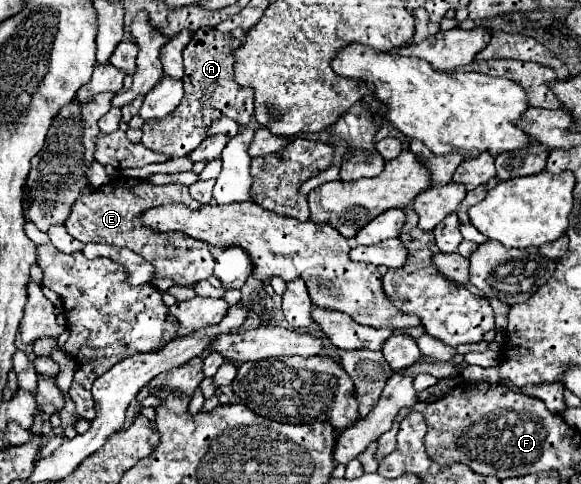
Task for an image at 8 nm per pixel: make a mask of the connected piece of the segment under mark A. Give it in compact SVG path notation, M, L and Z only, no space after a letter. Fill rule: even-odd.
M201 28L193 34L191 42L183 50L183 64L185 64L185 96L181 104L163 120L149 120L143 124L141 144L145 148L153 148L155 152L169 154L173 158L187 156L193 152L203 140L205 130L211 120L219 116L229 116L237 124L249 124L253 116L253 90L243 88L233 80L233 50L239 48L239 40L231 34L223 34L217 28Z

